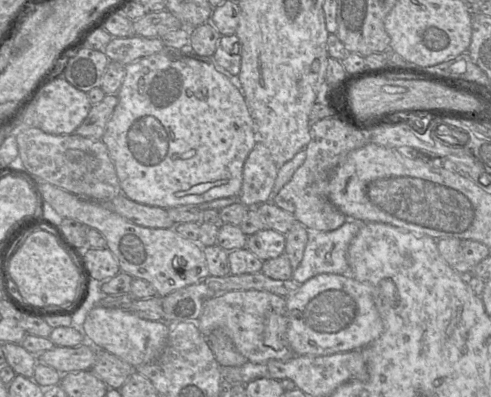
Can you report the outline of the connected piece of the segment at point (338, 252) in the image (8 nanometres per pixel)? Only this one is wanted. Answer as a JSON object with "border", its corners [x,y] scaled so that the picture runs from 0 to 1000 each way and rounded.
{"border":[[[717,552],[678,582],[625,577],[619,645],[595,703],[615,715],[648,690],[711,690],[707,632],[737,562]]]}

